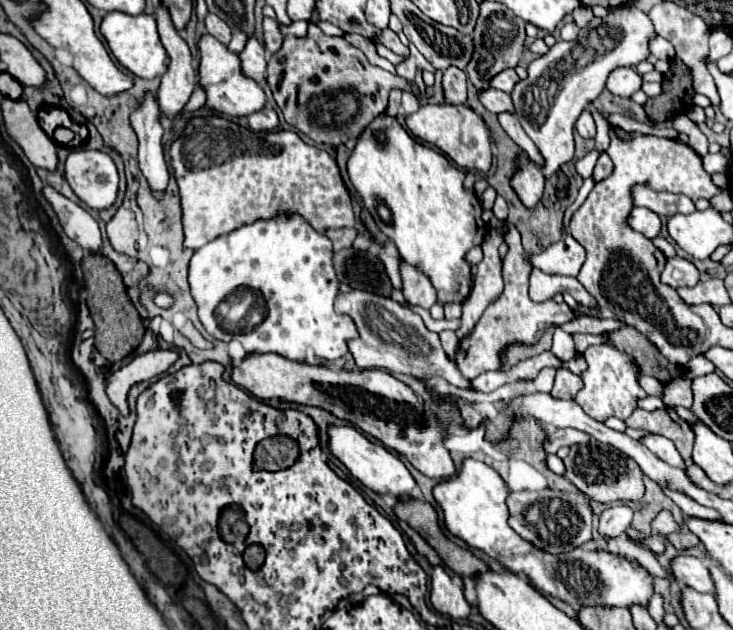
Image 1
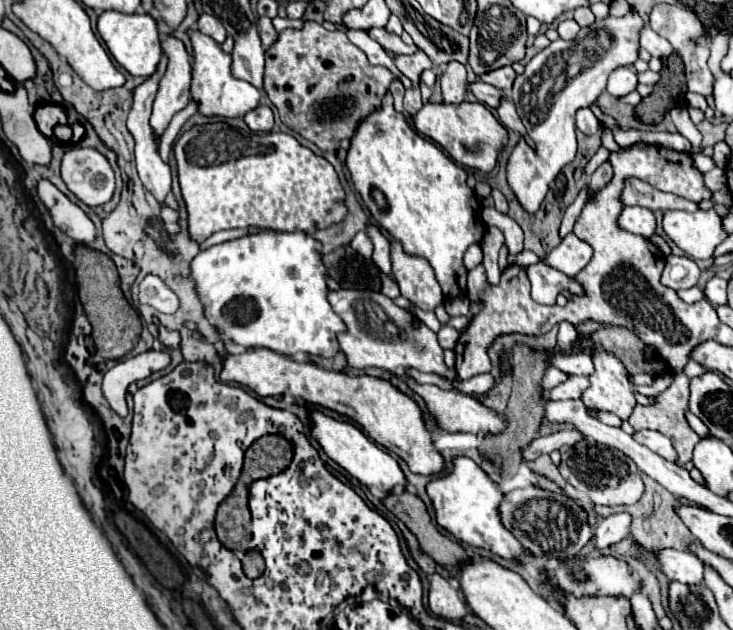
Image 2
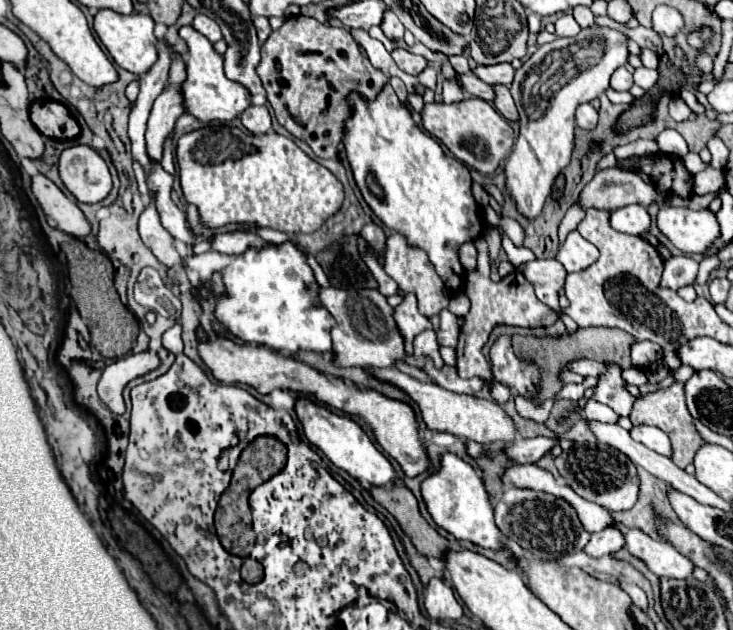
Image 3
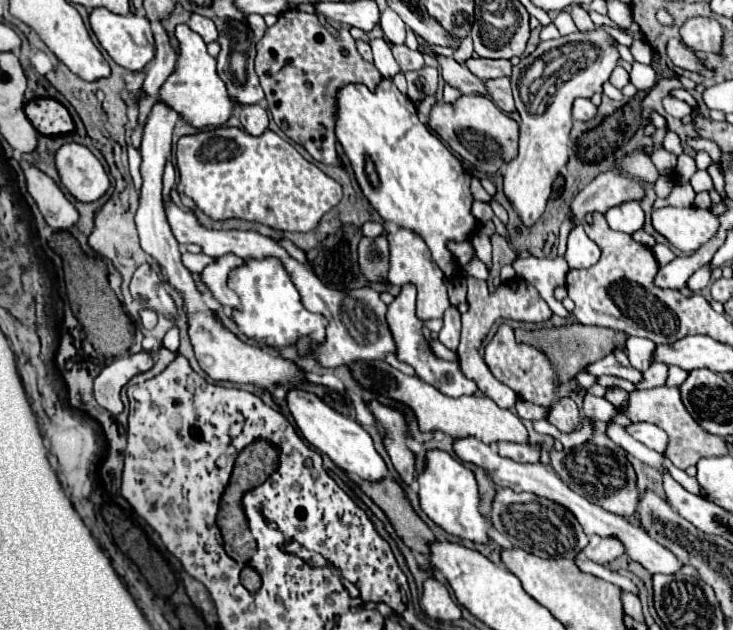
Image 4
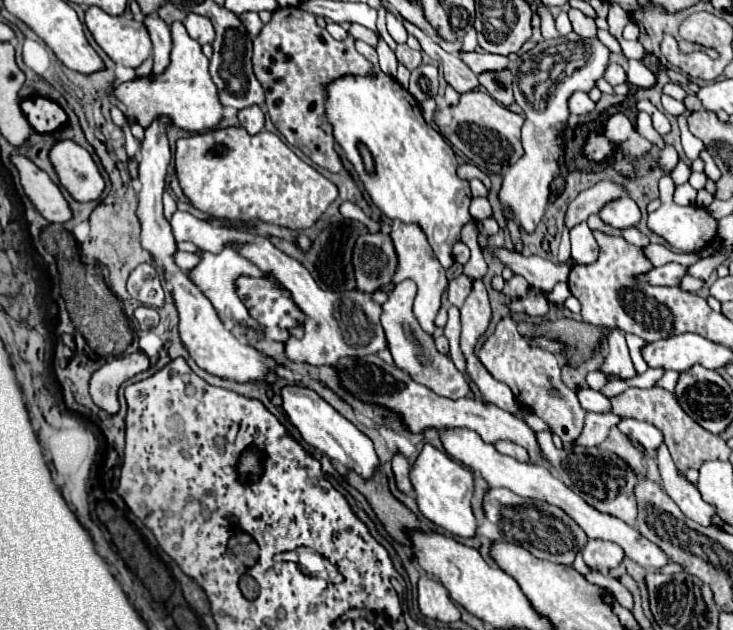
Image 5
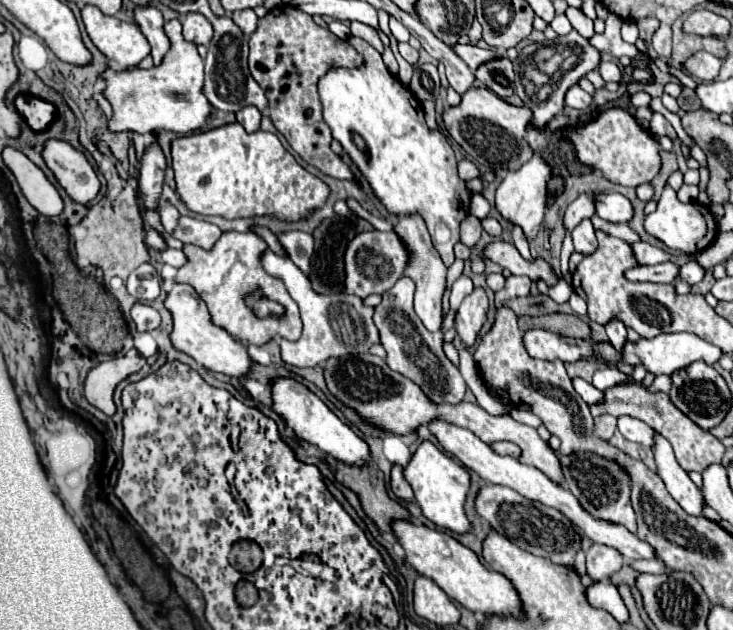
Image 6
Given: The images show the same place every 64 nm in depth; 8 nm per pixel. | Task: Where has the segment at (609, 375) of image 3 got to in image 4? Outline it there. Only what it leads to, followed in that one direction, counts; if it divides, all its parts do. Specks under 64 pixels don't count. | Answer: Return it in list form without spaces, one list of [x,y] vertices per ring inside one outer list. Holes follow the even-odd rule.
[[[610,386],[610,388],[606,388],[604,398],[606,398],[616,410],[620,410],[620,412],[628,406],[628,392],[622,390],[622,388],[618,388],[618,386]]]

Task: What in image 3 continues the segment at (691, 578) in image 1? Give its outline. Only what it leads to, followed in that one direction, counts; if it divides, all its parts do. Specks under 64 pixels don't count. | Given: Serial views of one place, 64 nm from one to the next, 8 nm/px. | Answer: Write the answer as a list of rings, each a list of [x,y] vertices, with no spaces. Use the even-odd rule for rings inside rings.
[[[620,524],[620,528],[624,528],[628,550],[634,556],[642,558],[654,574],[666,578],[678,578],[678,580],[686,580],[692,576],[696,568],[694,562],[688,556],[680,554],[672,544],[652,540],[644,532],[626,528],[624,524]]]

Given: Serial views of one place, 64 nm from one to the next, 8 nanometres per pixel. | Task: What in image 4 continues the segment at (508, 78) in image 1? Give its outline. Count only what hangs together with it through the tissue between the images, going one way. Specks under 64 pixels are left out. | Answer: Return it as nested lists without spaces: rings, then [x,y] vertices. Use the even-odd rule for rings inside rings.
[[[470,58],[466,62],[466,66],[480,80],[492,80],[492,78],[502,78],[502,76],[510,78],[512,76],[510,60],[480,60],[480,58]]]

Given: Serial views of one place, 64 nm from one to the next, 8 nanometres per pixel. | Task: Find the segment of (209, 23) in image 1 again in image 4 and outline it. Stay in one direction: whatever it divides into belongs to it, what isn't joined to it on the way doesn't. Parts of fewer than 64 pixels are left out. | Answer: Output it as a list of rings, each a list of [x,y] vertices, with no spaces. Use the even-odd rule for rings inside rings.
[[[192,14],[192,18],[190,18],[188,26],[190,26],[194,32],[198,32],[206,42],[214,42],[214,40],[218,40],[218,30],[216,30],[214,22],[212,22],[212,20],[208,20],[206,16]]]

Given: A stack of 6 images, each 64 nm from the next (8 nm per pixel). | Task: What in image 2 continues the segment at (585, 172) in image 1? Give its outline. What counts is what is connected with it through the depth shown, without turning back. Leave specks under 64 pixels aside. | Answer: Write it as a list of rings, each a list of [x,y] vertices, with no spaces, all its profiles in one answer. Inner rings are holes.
[[[600,148],[600,150],[596,150],[596,154],[594,154],[594,156],[588,160],[588,164],[584,166],[584,172],[586,172],[586,176],[590,176],[590,174],[592,174],[592,172],[594,172],[594,170],[596,170],[596,168],[598,168],[598,166],[604,162],[604,160],[608,160],[608,154],[610,154],[610,152],[608,152],[606,148]]]

